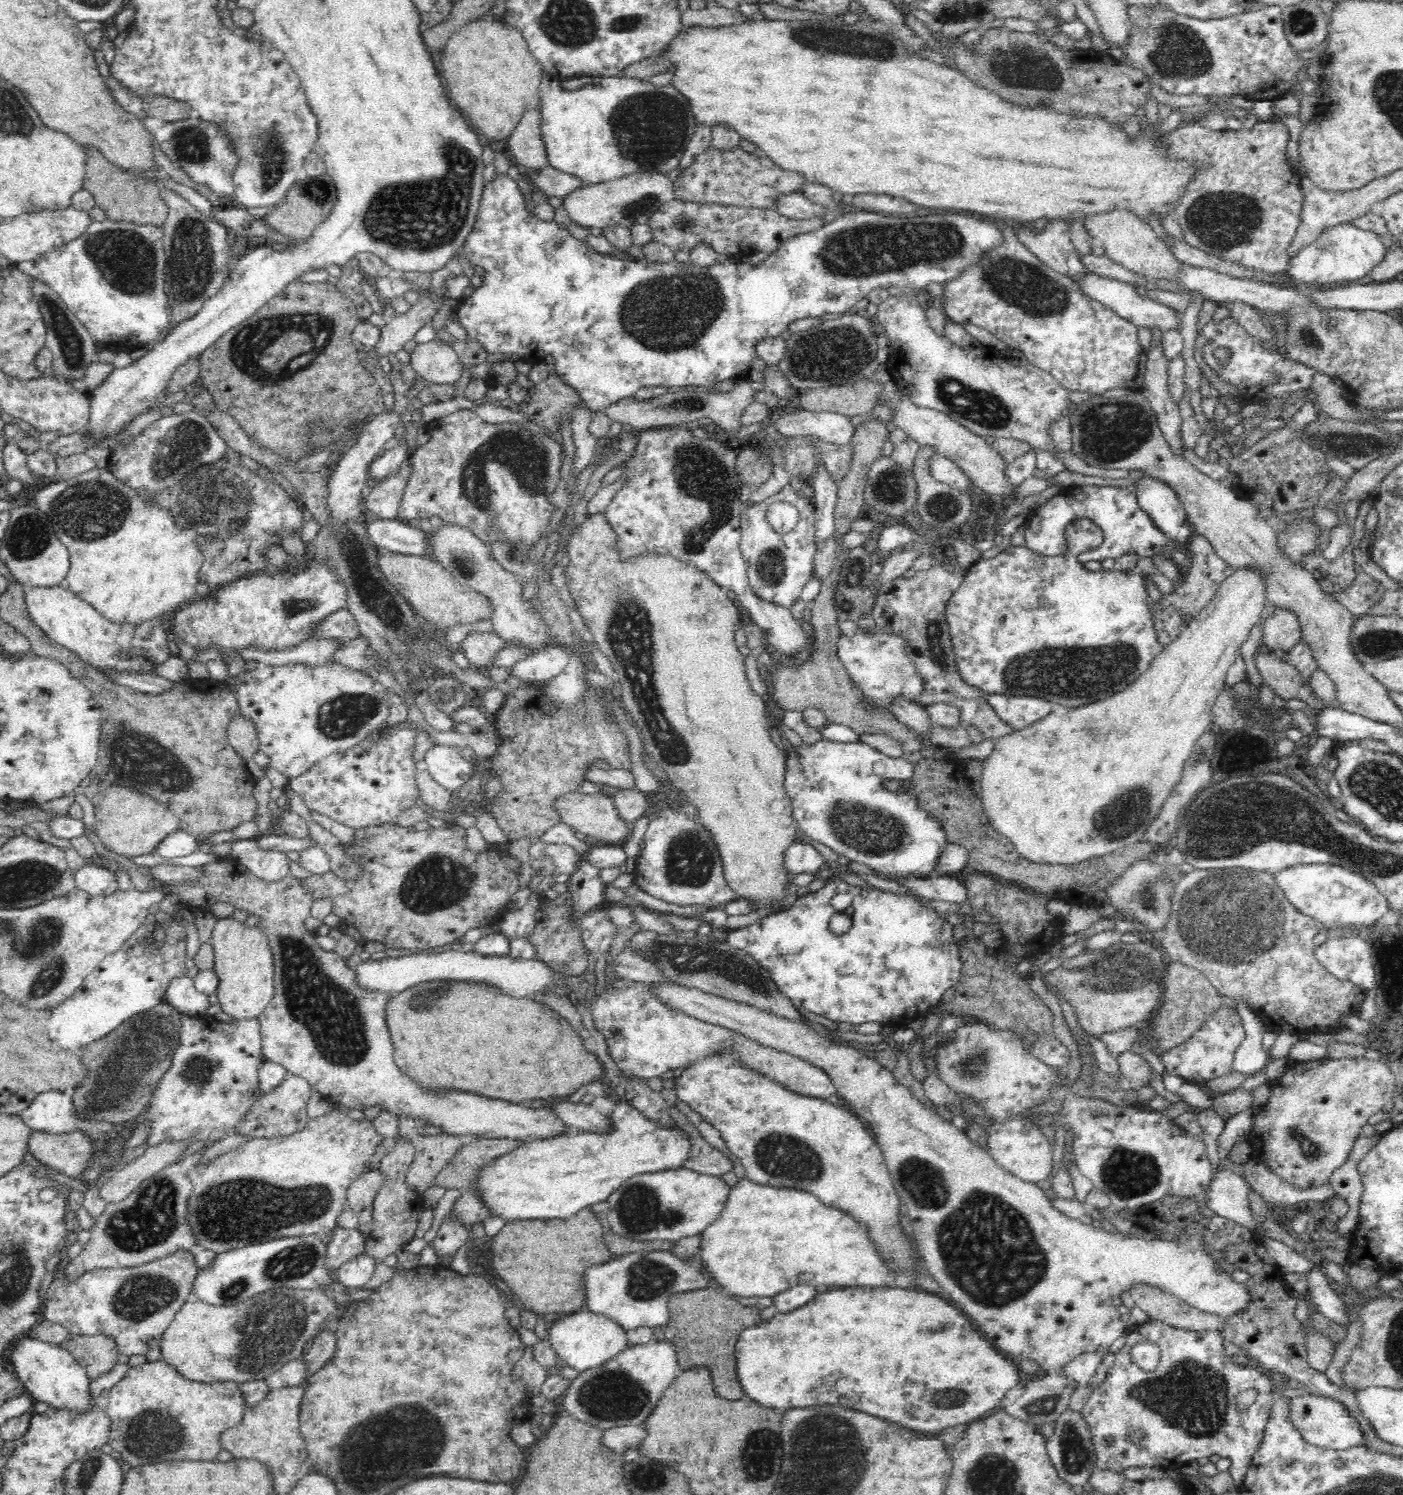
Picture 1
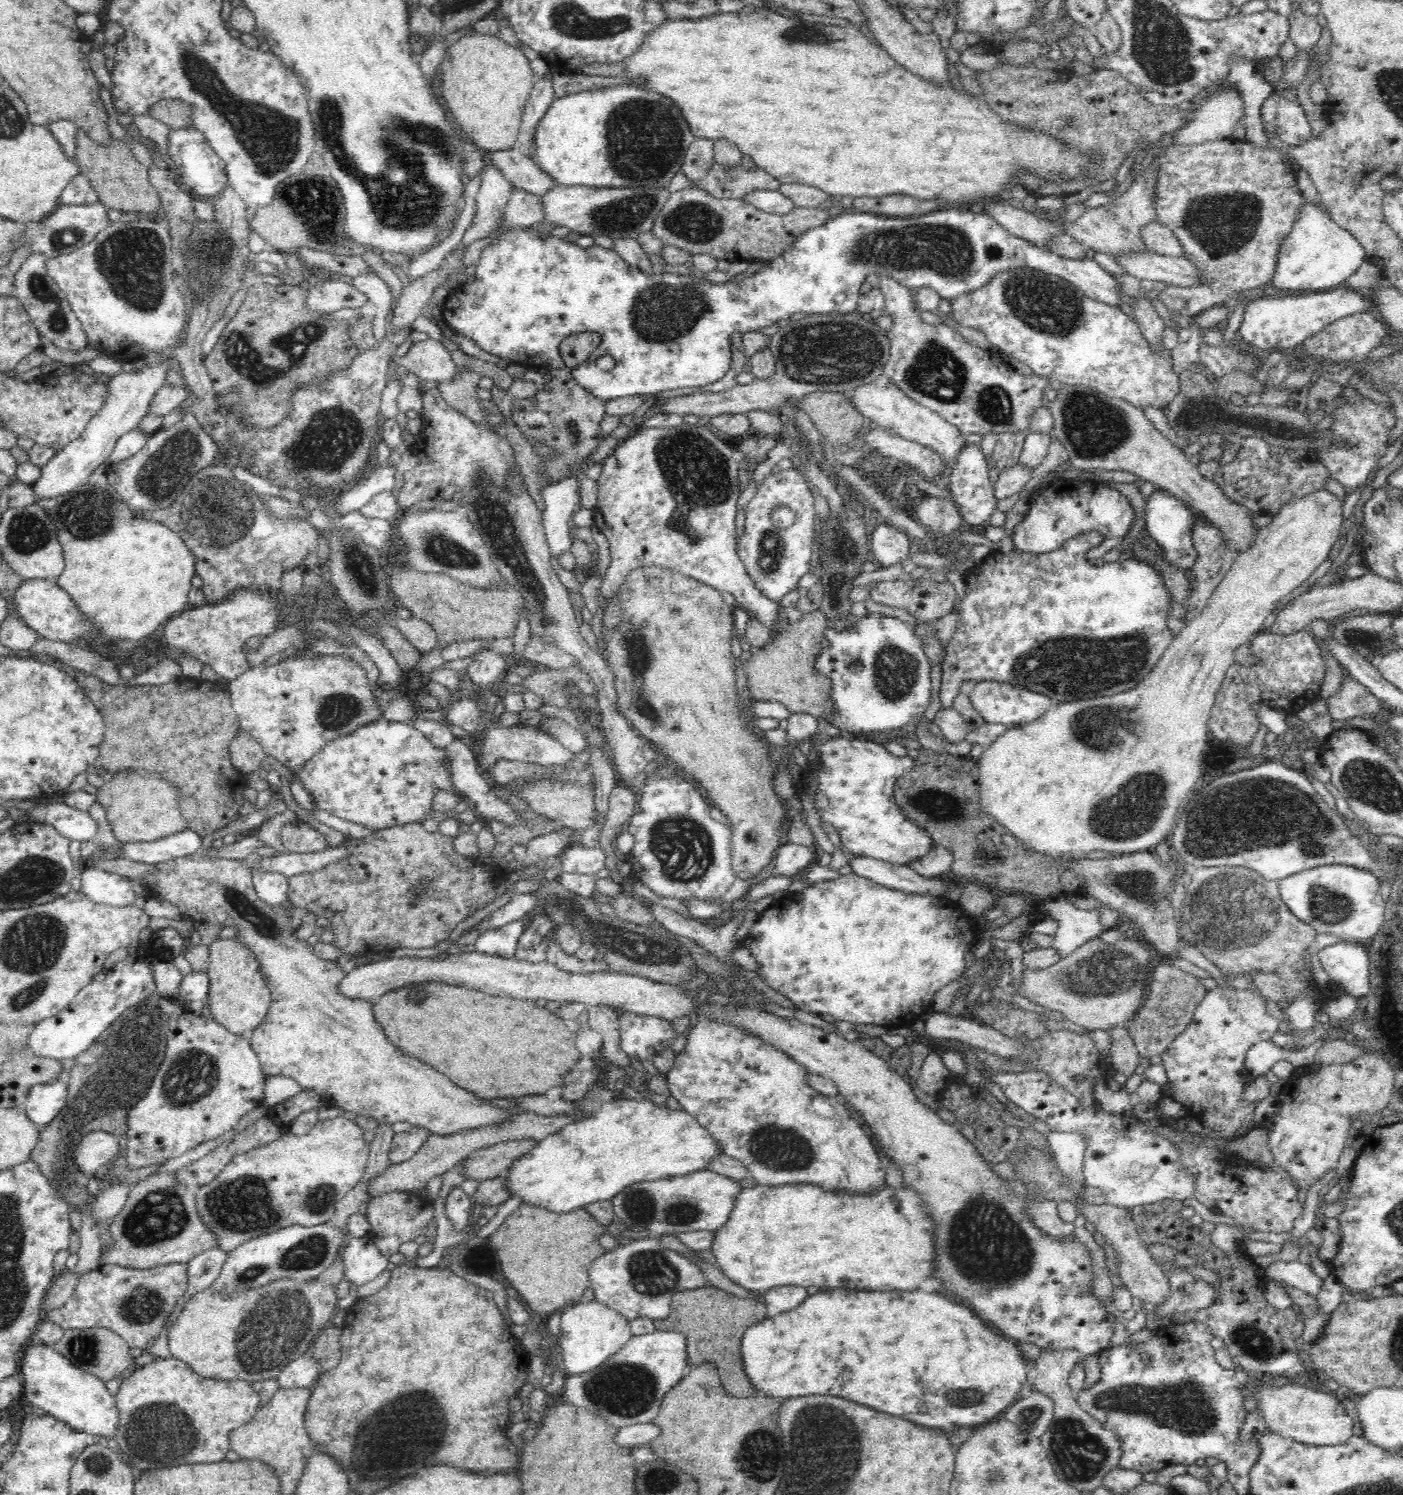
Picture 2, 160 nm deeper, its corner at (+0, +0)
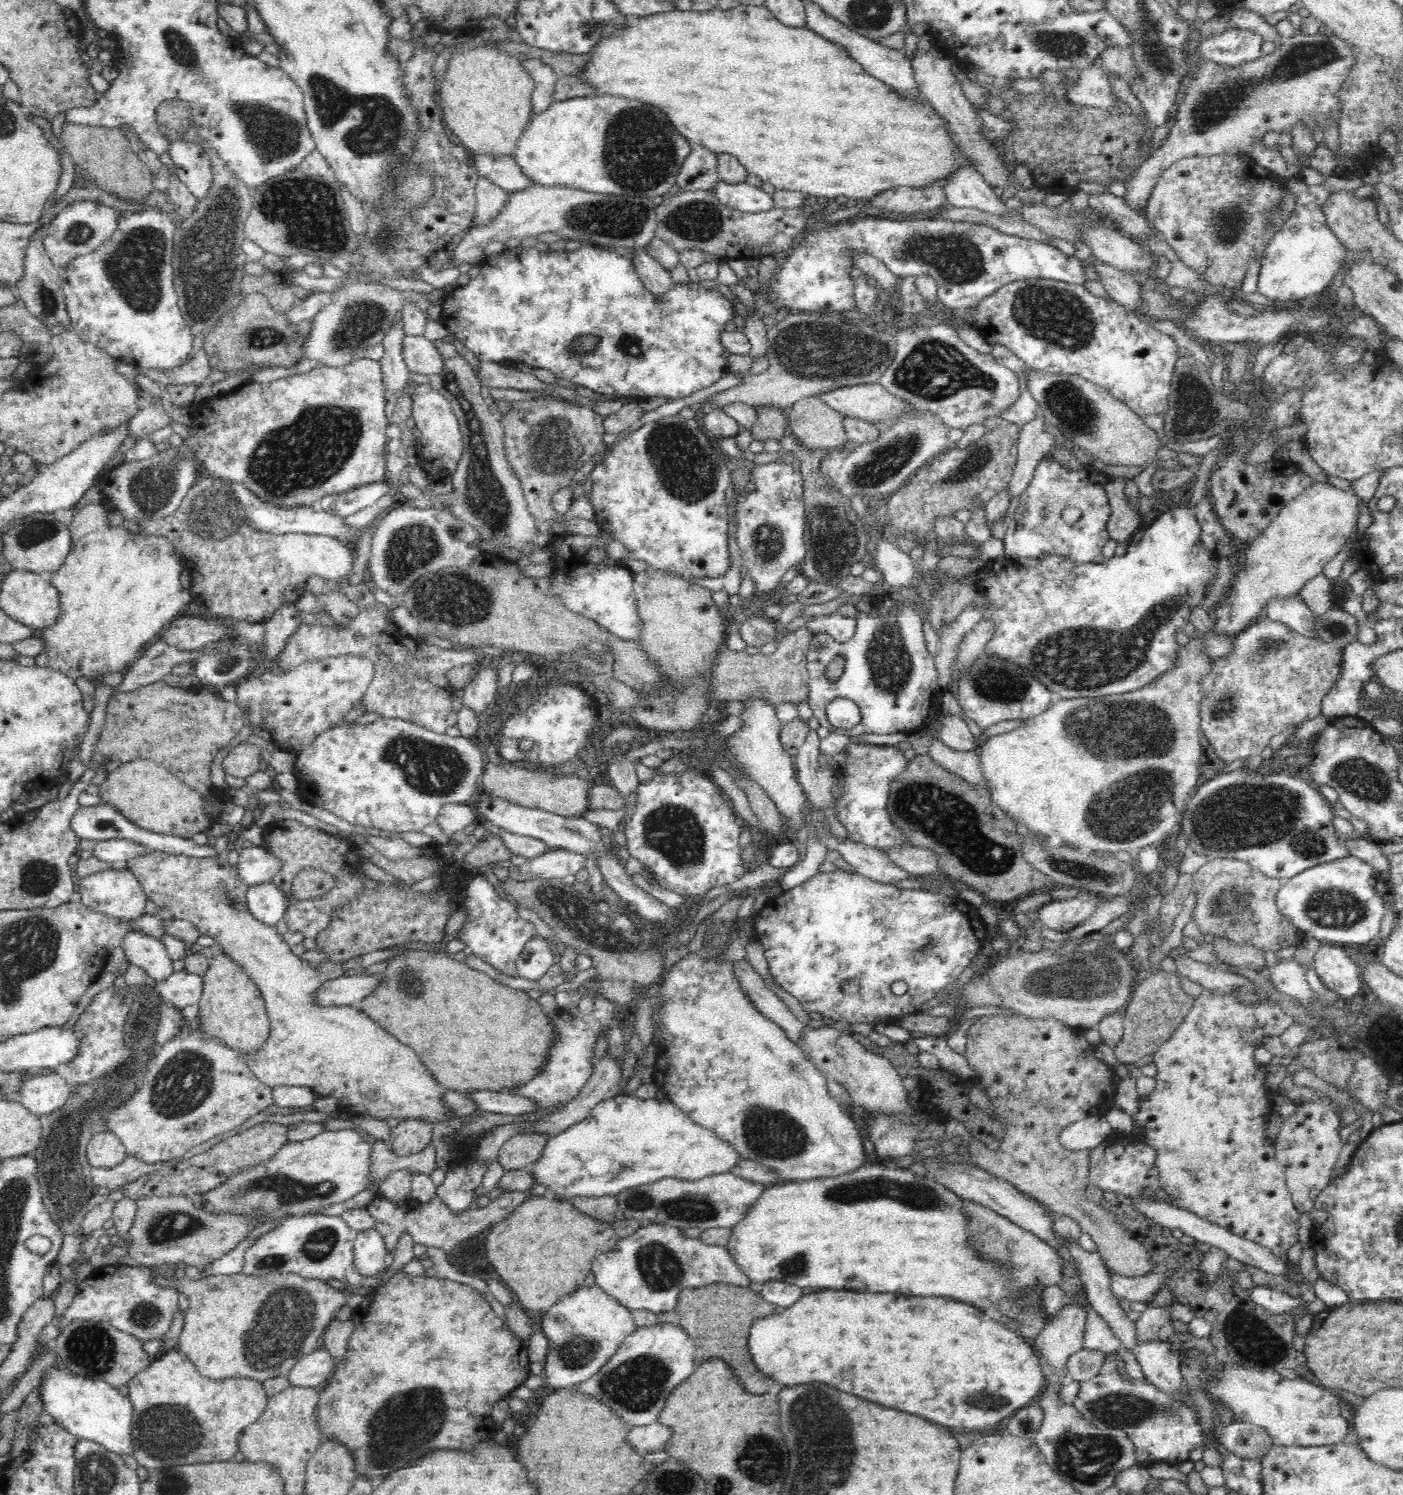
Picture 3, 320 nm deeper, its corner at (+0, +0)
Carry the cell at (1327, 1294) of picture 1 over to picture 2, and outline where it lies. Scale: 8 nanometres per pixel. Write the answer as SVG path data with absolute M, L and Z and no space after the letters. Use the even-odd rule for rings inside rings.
M1295 1259L1288 1262L1264 1262L1266 1264L1266 1270L1268 1278L1278 1279L1281 1282L1290 1284L1294 1288L1300 1288L1302 1292L1310 1294L1312 1298L1317 1298L1324 1288L1326 1280L1322 1280L1314 1269L1310 1268L1308 1264L1302 1264L1302 1262Z

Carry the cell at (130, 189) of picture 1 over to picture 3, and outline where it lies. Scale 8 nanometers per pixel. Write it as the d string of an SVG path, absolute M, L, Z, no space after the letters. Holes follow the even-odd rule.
M63 124L60 142L71 155L76 166L84 169L92 184L113 197L118 196L126 202L144 202L156 188L152 182L150 169L131 149L130 139L119 127L106 128L82 124ZM97 184L97 185L96 185ZM115 194L115 195L114 195Z

